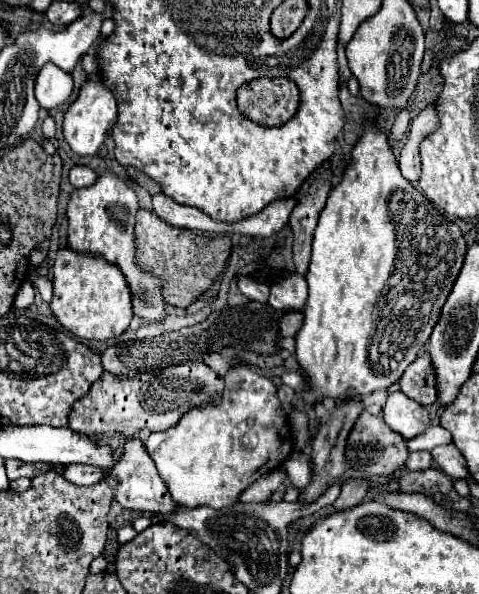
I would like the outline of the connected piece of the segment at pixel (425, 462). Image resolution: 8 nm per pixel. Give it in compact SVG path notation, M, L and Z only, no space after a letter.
M416 451L410 453L408 461L406 461L406 469L408 471L424 471L432 467L432 455L428 451Z

